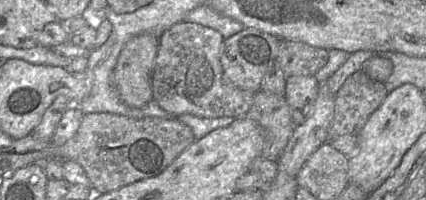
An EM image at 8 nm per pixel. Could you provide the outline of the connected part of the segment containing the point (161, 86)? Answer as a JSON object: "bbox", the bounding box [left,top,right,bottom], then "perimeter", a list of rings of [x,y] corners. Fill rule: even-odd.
{"bbox":[151,22,255,118],"perimeter":[[[179,22],[159,37],[159,46],[151,74],[153,99],[158,105],[178,116],[191,114],[205,118],[244,117],[250,110],[255,93],[224,82],[220,62],[224,38],[209,27]]]}

